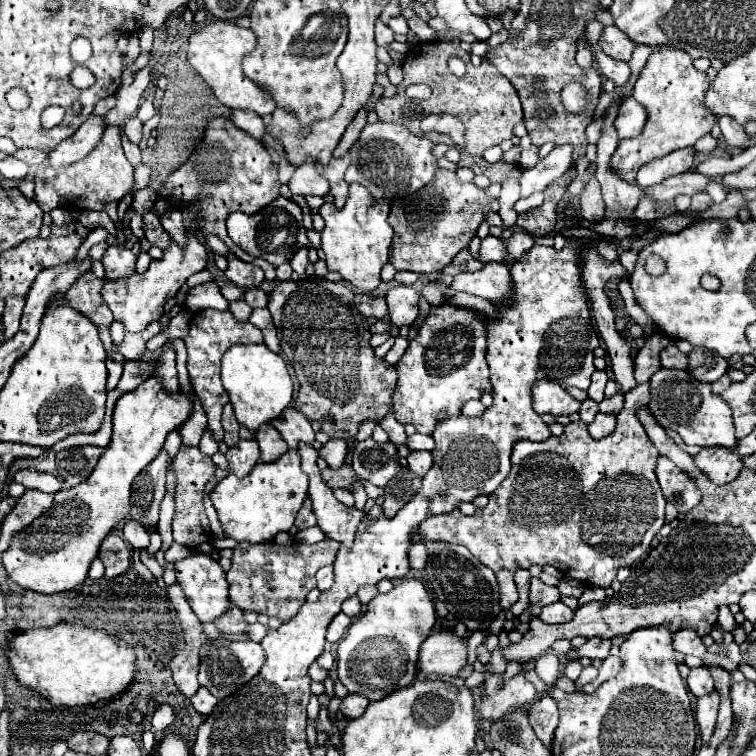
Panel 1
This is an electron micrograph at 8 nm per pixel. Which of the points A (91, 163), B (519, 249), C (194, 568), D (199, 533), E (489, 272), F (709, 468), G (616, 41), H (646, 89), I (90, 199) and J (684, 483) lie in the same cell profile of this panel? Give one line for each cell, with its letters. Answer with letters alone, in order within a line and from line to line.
A I
B
C
D
E
F
G
H
J

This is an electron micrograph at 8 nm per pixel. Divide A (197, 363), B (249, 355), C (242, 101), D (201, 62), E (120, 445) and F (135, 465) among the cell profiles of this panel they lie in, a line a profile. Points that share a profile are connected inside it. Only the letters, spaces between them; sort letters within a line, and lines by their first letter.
A
B
C D
E F

